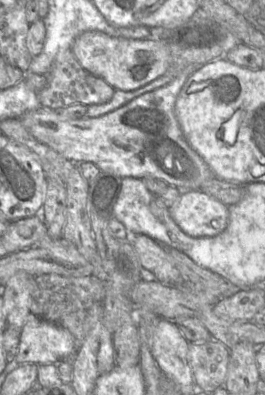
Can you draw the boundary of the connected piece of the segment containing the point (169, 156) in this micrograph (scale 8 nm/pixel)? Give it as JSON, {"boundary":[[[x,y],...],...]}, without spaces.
{"boundary":[[[189,65],[167,85],[145,93],[120,108],[95,118],[70,119],[57,110],[40,107],[24,113],[19,119],[28,132],[39,142],[49,146],[73,163],[92,162],[101,171],[121,178],[154,177],[180,190],[198,190],[207,180],[215,177],[204,159],[187,142],[175,114],[175,103],[186,80],[202,65]]]}

